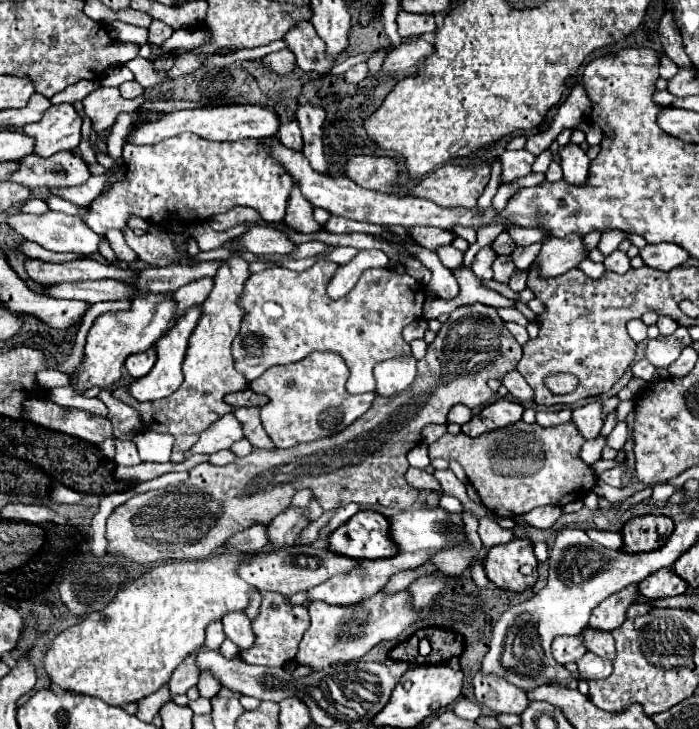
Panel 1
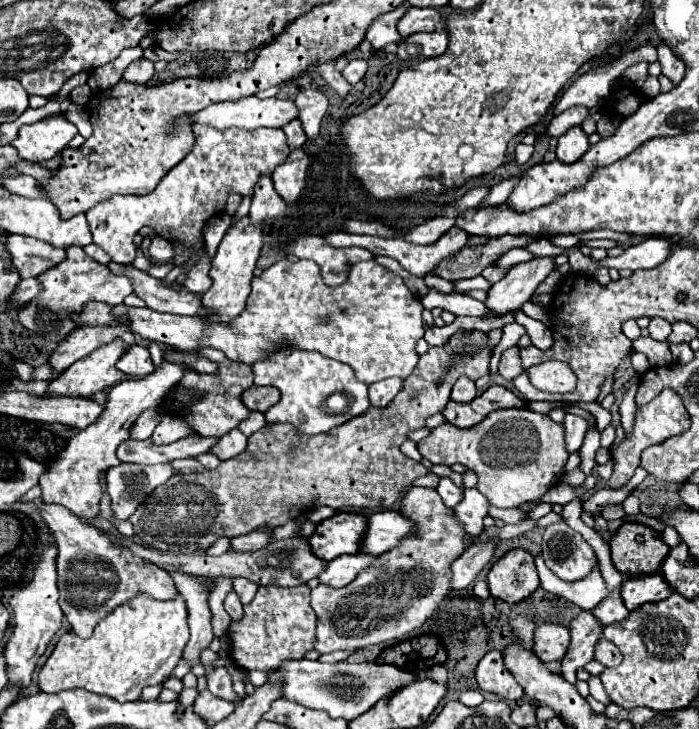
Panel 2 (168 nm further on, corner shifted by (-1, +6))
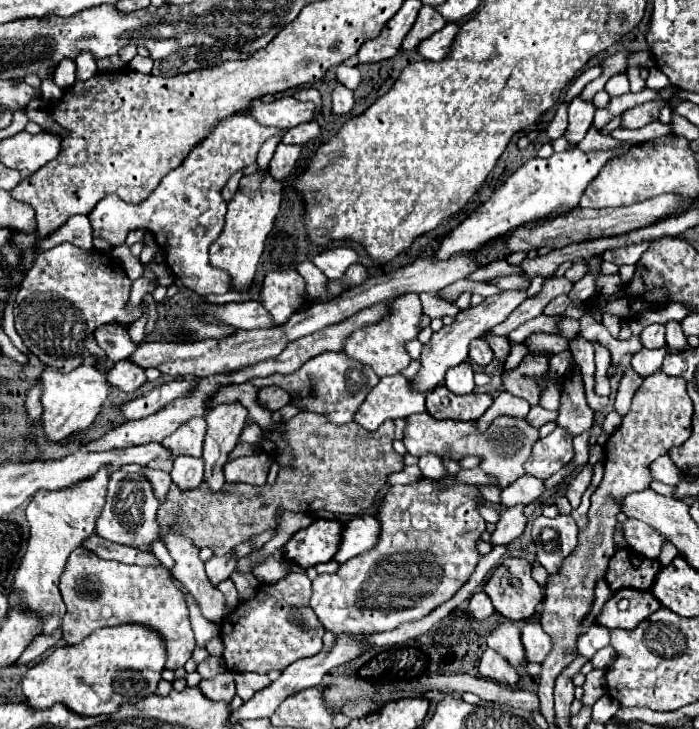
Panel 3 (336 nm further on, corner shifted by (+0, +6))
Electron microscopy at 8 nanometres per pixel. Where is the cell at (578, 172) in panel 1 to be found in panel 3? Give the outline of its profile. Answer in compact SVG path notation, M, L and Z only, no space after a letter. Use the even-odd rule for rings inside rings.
M576 95L568 107L568 129L566 129L564 137L570 143L580 143L590 129L594 113L596 113L596 105L592 101L584 101L580 95Z

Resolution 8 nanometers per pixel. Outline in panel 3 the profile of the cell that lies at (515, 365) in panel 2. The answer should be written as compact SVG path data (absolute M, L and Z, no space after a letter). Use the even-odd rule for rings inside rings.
M486 331L482 337L484 337L484 339L488 341L488 345L492 347L496 359L502 359L502 357L508 357L508 355L510 355L510 343L508 343L506 337L494 335L494 333L490 333L490 331Z

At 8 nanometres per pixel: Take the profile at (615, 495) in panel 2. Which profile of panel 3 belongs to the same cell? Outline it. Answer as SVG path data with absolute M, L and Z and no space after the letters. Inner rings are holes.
M668 455L664 457L658 457L654 463L652 463L652 479L658 479L666 485L676 485L680 483L682 479L682 473L680 469L672 463L672 459Z

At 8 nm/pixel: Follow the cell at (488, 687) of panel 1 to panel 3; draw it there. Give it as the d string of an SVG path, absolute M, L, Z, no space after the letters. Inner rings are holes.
M486 649L482 653L482 659L480 659L480 675L486 677L486 679L492 679L496 683L502 683L502 685L510 685L510 687L516 687L518 683L518 673L516 669L498 653L494 653L492 649Z

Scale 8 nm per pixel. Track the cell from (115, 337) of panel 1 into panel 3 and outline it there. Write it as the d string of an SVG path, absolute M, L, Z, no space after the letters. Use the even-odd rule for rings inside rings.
M88 357L84 361L84 365L76 367L70 373L60 373L56 369L50 369L50 367L44 369L44 373L40 375L40 387L42 387L40 425L44 429L46 439L52 443L70 437L72 433L88 429L94 423L96 415L100 413L102 403L106 401L106 397L110 393L110 385L106 381L106 375L102 375L96 369L94 357Z

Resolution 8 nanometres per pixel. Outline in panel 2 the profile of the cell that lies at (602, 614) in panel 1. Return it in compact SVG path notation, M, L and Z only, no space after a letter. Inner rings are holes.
M583 609L571 621L569 631L571 631L571 647L565 655L565 659L561 661L561 665L563 665L561 675L567 681L575 683L577 681L575 671L593 659L593 649L595 649L597 641L603 637L603 627L595 621L593 611Z

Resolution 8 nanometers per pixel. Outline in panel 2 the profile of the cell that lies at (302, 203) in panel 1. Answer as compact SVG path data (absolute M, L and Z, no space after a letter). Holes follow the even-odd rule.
M295 149L291 151L289 159L273 171L275 191L287 201L287 205L295 205L301 191L305 189L307 167L309 167L309 157L305 155L303 149Z

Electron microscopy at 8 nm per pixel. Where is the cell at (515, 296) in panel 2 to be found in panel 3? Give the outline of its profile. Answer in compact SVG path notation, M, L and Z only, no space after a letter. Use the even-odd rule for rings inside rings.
M502 291L500 295L492 295L488 297L482 305L472 307L468 311L460 311L454 319L452 325L442 327L438 333L432 335L432 339L422 347L422 355L420 355L420 371L410 379L410 385L414 385L414 389L418 389L420 393L426 393L430 389L434 389L436 385L440 385L444 381L444 375L450 367L456 367L460 363L464 363L468 359L468 343L476 337L480 337L482 333L486 333L488 329L492 329L494 325L502 323L522 301L526 299L526 291Z

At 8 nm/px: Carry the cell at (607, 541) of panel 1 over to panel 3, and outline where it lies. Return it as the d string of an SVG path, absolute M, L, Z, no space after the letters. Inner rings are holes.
M584 465L582 471L578 475L574 475L568 483L566 483L566 489L564 489L564 497L570 501L570 505L576 509L578 503L580 503L580 495L588 489L590 481L592 481L592 473L594 473L594 467L592 465Z

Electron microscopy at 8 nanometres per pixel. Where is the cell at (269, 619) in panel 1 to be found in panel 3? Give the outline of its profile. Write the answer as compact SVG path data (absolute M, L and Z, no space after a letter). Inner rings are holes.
M294 569L286 579L282 579L276 585L262 585L256 593L254 599L240 603L228 617L224 617L222 621L222 643L224 643L224 661L226 667L234 673L270 673L274 669L286 669L286 665L304 659L304 657L312 657L316 653L320 653L322 649L322 623L318 621L318 617L312 613L308 601L310 601L310 579L306 577L306 573L302 569Z

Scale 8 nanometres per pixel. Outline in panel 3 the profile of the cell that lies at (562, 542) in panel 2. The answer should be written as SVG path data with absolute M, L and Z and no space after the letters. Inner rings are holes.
M540 515L532 521L532 541L538 551L538 561L548 573L556 573L560 569L560 563L576 549L578 543L578 527L572 515L556 515L552 519Z

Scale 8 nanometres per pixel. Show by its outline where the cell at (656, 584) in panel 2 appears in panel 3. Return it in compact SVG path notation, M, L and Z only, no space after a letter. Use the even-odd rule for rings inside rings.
M620 589L596 615L594 623L608 629L634 629L650 613L658 611L660 603L652 597L650 591Z

